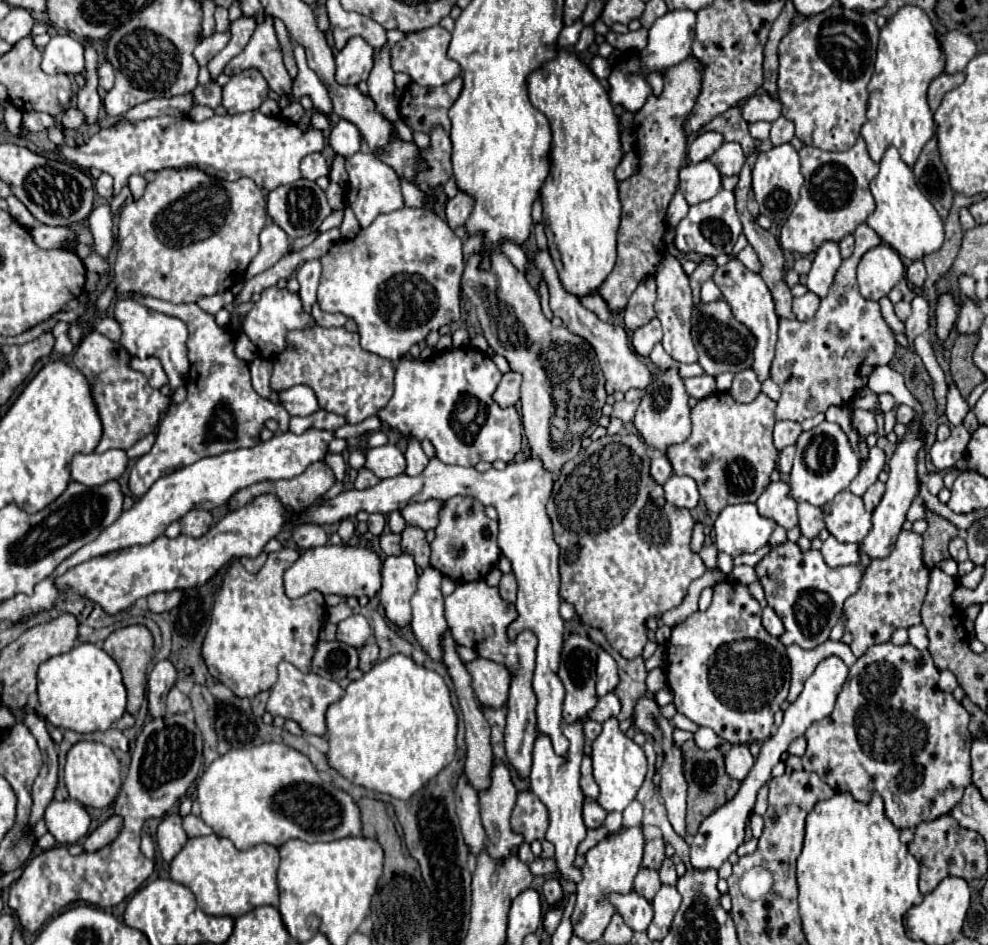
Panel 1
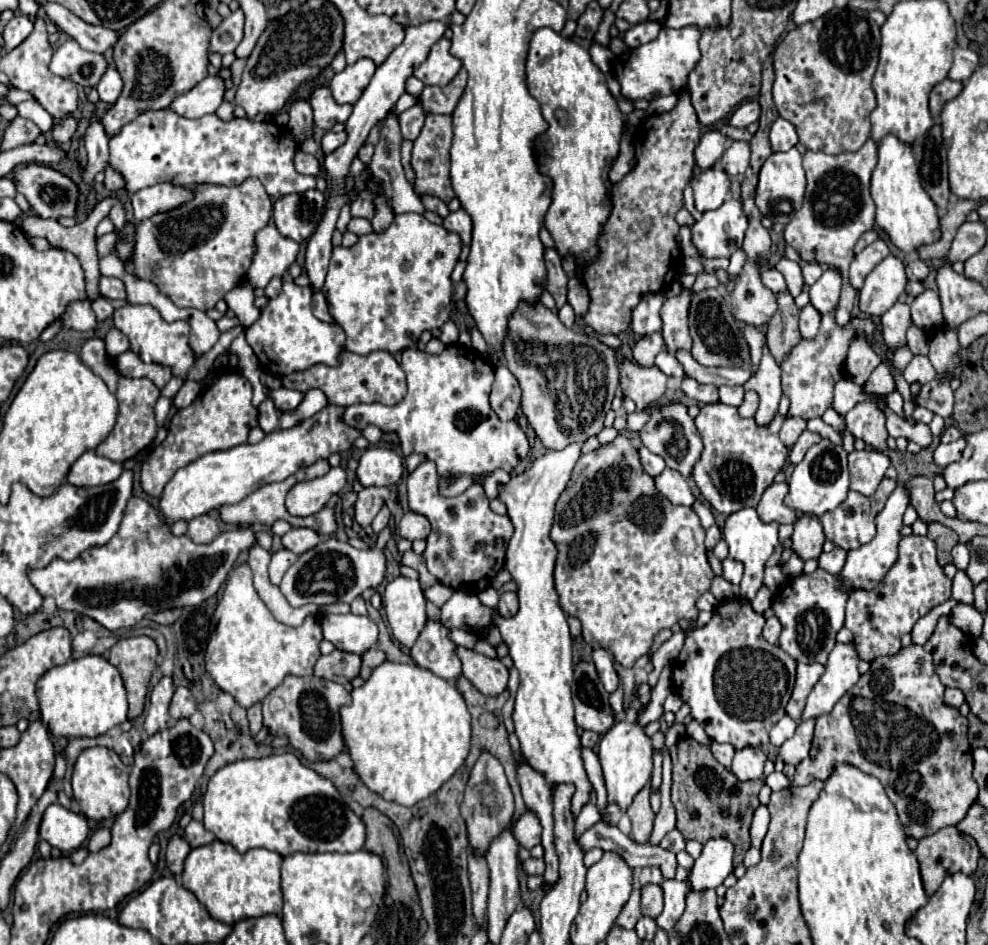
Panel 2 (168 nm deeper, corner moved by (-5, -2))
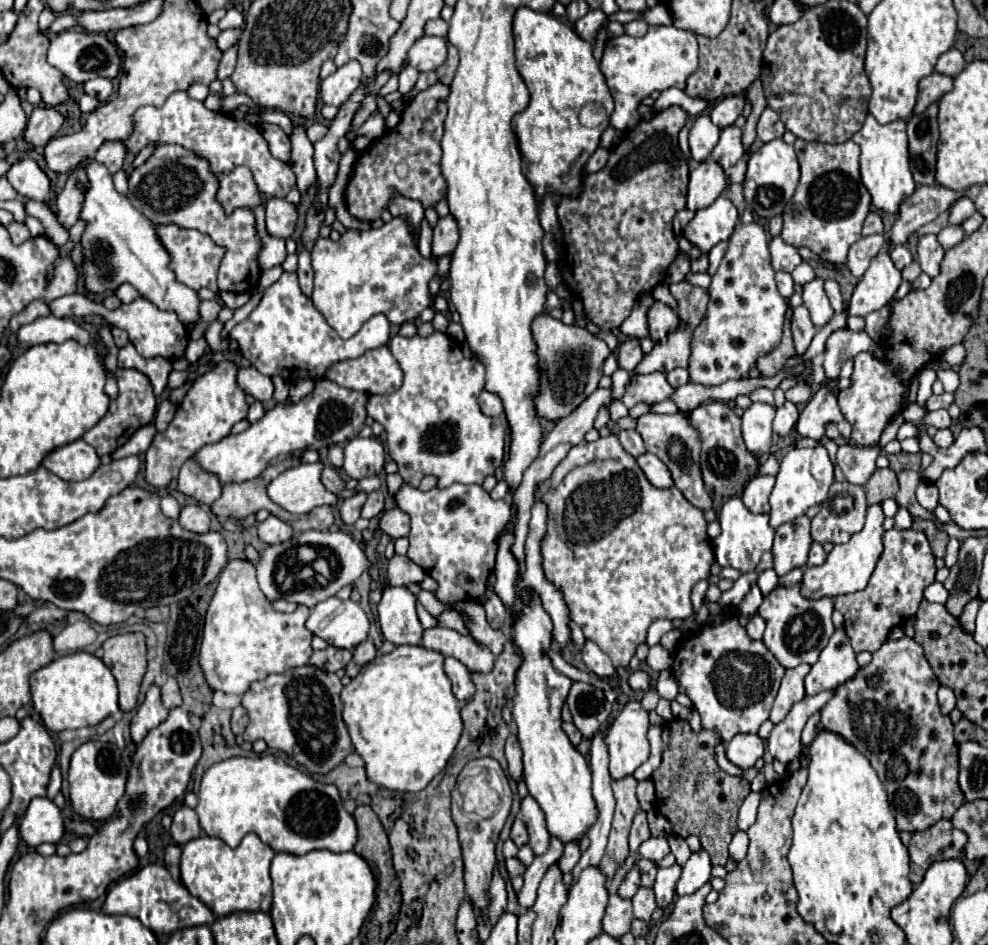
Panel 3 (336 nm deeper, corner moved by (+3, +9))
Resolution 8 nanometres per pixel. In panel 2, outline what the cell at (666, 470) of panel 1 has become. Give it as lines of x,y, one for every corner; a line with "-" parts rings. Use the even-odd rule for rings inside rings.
640,447
640,461
646,469
646,473
650,473
652,477
658,477
664,469
666,469
666,463
660,455
654,455
652,451
648,451
646,447

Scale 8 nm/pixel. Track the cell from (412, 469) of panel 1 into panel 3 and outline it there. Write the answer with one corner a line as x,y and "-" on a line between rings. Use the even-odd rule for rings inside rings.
402,484
394,498
398,508
410,516
410,546
406,556
436,580
438,588
434,596
446,606
458,600
478,600
484,604
486,582
494,568
496,542
512,520
512,504
508,500
492,500
476,484
452,484
450,488
432,488
428,492

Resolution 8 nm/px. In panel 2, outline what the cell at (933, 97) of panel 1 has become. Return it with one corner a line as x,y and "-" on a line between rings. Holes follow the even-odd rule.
944,79
944,81
940,81
940,83
932,89
932,93
930,93
930,113
932,113
932,117
934,117
936,121
938,121
938,117
940,117
940,111
942,111
942,107
944,107
944,103
950,101
950,99
954,99
954,97
962,91
962,87
964,87
962,81

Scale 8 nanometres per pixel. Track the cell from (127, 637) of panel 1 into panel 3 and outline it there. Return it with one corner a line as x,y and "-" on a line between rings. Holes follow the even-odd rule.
140,632
112,636
104,642
102,662
112,670
120,690
120,710
136,708
140,682
146,672
146,642

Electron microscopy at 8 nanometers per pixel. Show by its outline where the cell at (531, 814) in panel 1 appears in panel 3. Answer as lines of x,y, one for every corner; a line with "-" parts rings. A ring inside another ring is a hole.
520,818
514,820
514,826
512,826
512,834
510,834
510,838
514,840
514,844
516,844
518,848
524,846
524,844
528,844
528,832
526,832
526,826
524,826
524,822
522,822

